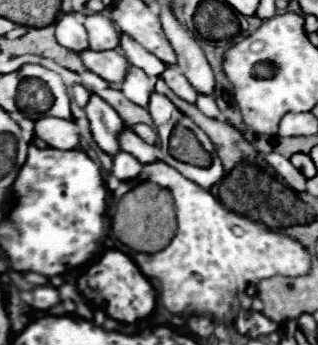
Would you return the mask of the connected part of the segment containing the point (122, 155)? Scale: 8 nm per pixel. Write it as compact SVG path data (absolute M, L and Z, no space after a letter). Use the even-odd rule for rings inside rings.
M119 151L115 157L113 157L113 175L119 179L119 181L129 181L129 179L135 179L139 173L141 173L141 163L125 153L125 151Z

